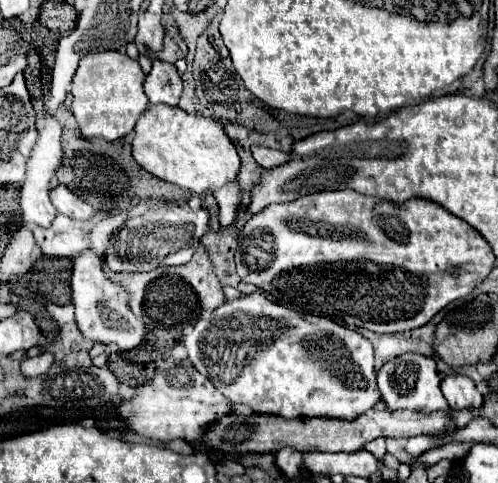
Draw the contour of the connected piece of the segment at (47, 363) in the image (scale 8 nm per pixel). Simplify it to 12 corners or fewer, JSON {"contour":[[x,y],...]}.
{"contour":[[48,352],[26,358],[20,364],[24,378],[48,372],[54,358]]}

